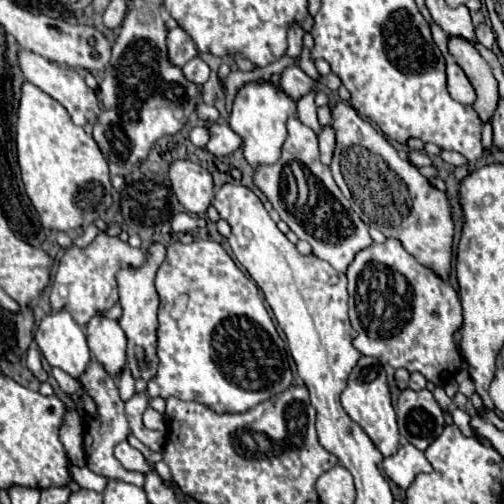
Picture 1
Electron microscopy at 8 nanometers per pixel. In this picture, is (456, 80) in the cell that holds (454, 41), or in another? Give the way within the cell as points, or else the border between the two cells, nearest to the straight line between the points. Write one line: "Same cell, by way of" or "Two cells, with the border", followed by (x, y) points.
Two cells, with the border (452, 59), (463, 69), (465, 76), (467, 76), (477, 93), (477, 99), (473, 105)

